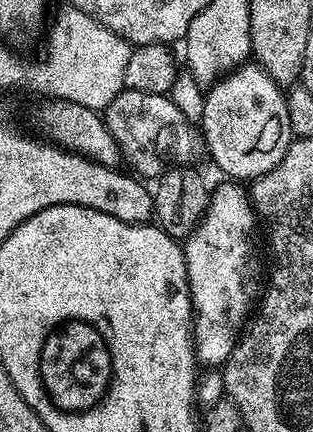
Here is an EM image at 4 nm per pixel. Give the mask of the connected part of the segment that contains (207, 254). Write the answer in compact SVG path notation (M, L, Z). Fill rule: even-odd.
M239 183L223 184L227 185L213 189L202 221L183 245L193 310L195 355L207 367L222 367L227 362L253 309L251 285L247 282L247 256L251 253L251 237L247 232L256 228L257 219L251 212L248 190L244 186L242 189Z

